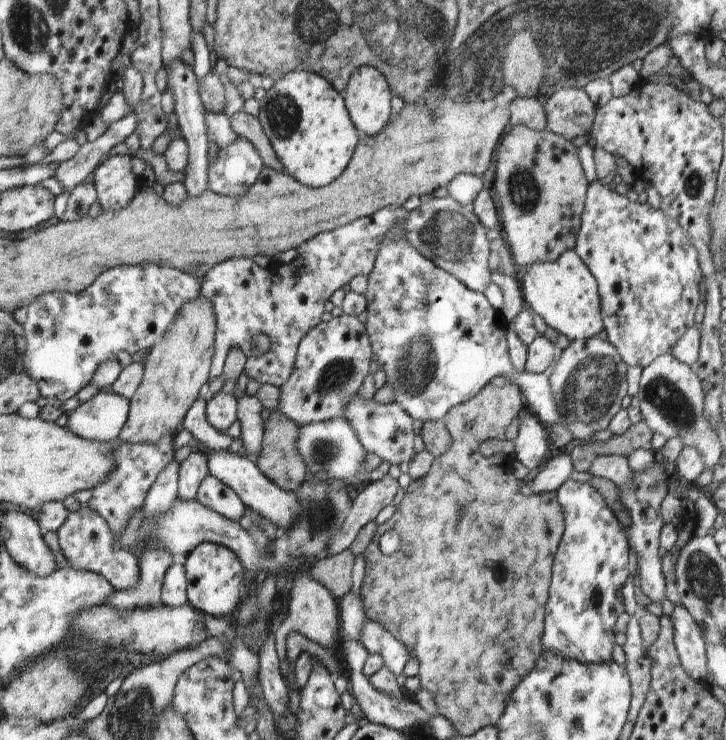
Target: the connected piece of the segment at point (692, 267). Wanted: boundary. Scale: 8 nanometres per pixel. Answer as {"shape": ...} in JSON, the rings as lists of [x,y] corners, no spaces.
{"shape":[[[593,181],[588,185],[585,205],[581,216],[581,225],[576,235],[574,252],[581,258],[592,276],[596,279],[599,299],[601,302],[601,315],[603,320],[603,328],[606,329],[608,341],[616,347],[620,358],[626,362],[628,366],[648,366],[653,360],[656,360],[660,355],[670,353],[674,343],[688,330],[690,327],[696,326],[694,323],[694,313],[696,306],[700,302],[698,288],[702,282],[703,276],[697,261],[696,249],[692,246],[687,232],[678,224],[678,221],[668,219],[663,210],[654,209],[648,203],[640,204],[634,198],[629,199],[626,196],[618,194],[615,190],[611,190],[607,185],[601,184],[598,181]]]}

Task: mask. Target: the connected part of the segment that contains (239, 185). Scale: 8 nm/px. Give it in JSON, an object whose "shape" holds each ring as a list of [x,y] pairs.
{"shape":[[[236,137],[209,158],[207,189],[241,197],[256,182],[264,165],[258,149],[246,138]]]}

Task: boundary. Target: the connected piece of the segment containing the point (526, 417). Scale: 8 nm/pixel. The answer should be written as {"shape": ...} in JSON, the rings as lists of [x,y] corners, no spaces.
{"shape":[[[526,407],[519,414],[518,436],[514,440],[513,458],[519,460],[528,470],[541,468],[553,450],[548,441],[546,425]]]}

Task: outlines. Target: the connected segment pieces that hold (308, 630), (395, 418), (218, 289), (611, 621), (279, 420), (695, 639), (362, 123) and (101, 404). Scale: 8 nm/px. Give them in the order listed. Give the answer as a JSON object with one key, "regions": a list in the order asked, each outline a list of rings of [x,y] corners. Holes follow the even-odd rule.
{"regions":[[[[308,570],[298,573],[294,579],[294,585],[284,594],[290,597],[288,613],[274,634],[275,649],[281,662],[287,656],[286,635],[292,631],[300,632],[308,640],[321,644],[324,648],[340,644],[338,600],[325,586],[316,582]]],[[[356,394],[347,404],[347,410],[343,414],[349,420],[358,440],[366,449],[380,456],[381,460],[390,464],[399,465],[401,462],[411,462],[416,452],[414,451],[414,431],[412,422],[414,419],[396,402],[377,403],[374,399],[363,400],[360,394]]],[[[450,195],[443,198],[430,197],[428,201],[421,202],[420,206],[412,211],[406,211],[404,207],[384,207],[372,216],[360,217],[333,231],[318,233],[299,246],[298,255],[289,263],[271,262],[269,266],[261,268],[252,258],[229,258],[213,266],[203,276],[199,290],[201,295],[213,304],[217,322],[215,349],[208,382],[213,378],[219,378],[230,349],[238,347],[246,355],[244,372],[250,379],[254,378],[262,385],[269,384],[280,388],[291,375],[302,337],[322,320],[326,301],[338,288],[346,286],[354,276],[368,276],[372,272],[380,243],[395,227],[399,227],[405,233],[405,239],[421,252],[424,258],[430,259],[438,268],[455,276],[469,289],[483,293],[484,288],[491,281],[492,271],[489,267],[491,241],[486,237],[488,230],[474,214],[473,204],[464,206]],[[254,334],[266,334],[270,338],[270,348],[263,356],[254,356],[250,352]]],[[[568,479],[554,494],[563,508],[565,527],[551,566],[551,583],[541,636],[543,650],[554,651],[583,663],[610,662],[612,647],[616,644],[613,632],[613,629],[618,629],[615,627],[616,619],[627,608],[621,591],[629,576],[627,564],[630,547],[625,530],[590,483]]],[[[280,410],[272,411],[268,420],[264,422],[261,449],[255,460],[256,466],[262,471],[262,474],[265,474],[274,484],[277,484],[282,490],[295,493],[306,480],[307,471],[296,448],[298,427],[297,423],[284,416]]],[[[674,605],[669,617],[673,624],[673,641],[686,674],[695,681],[704,680],[708,673],[706,649],[696,621],[682,605]]],[[[360,65],[354,72],[351,72],[350,80],[342,95],[350,118],[358,132],[362,132],[366,136],[374,136],[378,132],[382,132],[392,114],[390,100],[392,100],[393,93],[390,92],[385,76],[382,76],[377,68]]],[[[100,390],[69,413],[68,428],[93,441],[113,441],[128,422],[129,400],[112,390]]]]}

